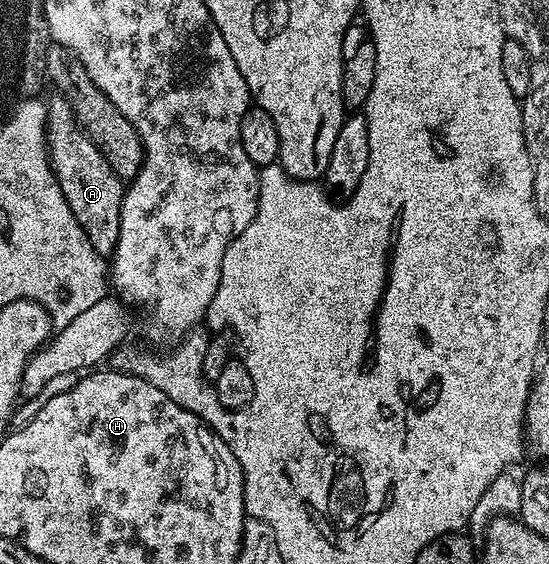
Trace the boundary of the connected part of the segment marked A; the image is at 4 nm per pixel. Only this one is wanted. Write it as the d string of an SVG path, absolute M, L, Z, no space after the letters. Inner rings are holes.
M59 96L49 104L47 111L47 155L57 186L61 186L61 194L65 194L65 202L69 202L69 210L73 210L93 250L97 250L100 258L110 258L115 252L117 238L121 238L121 202L125 184L113 166L105 162L102 150L76 122L69 102L62 101Z

